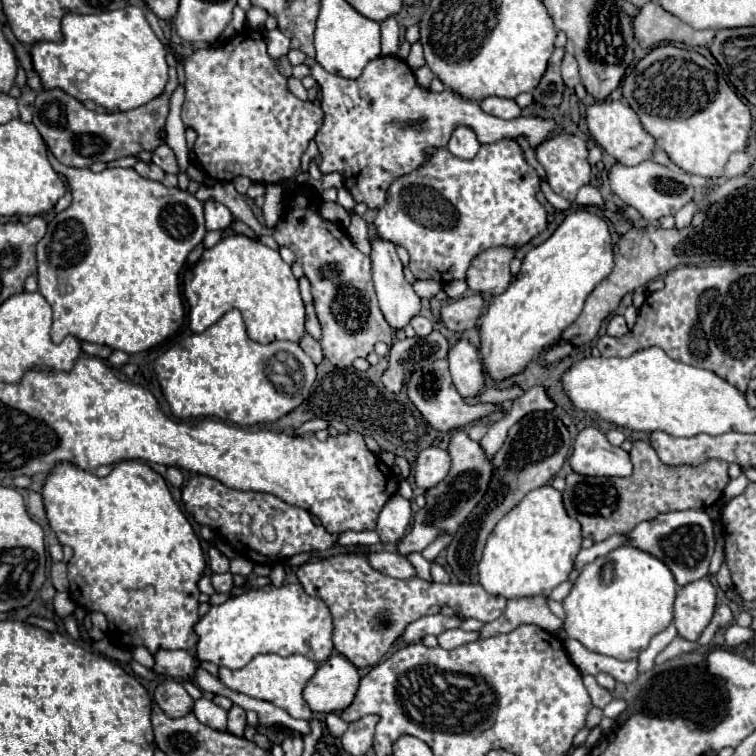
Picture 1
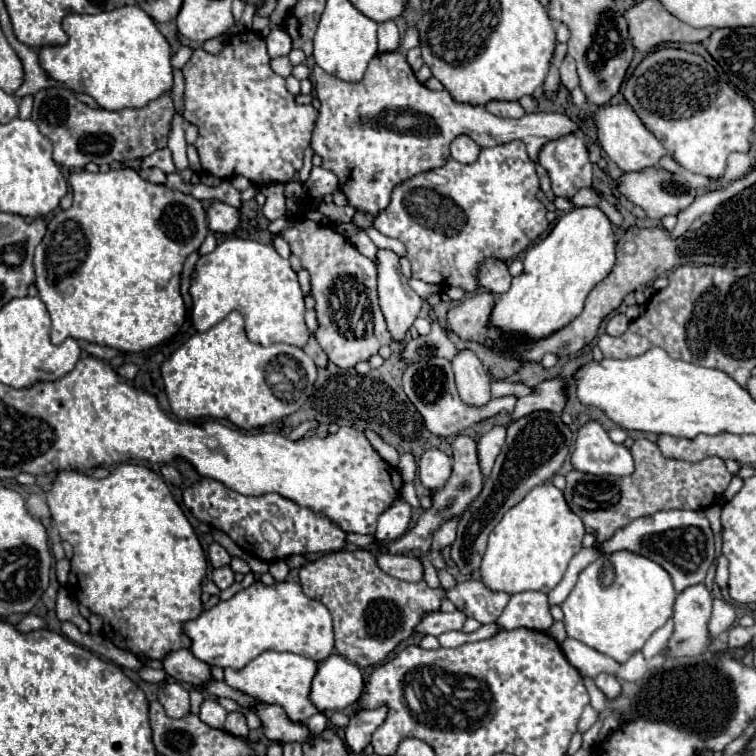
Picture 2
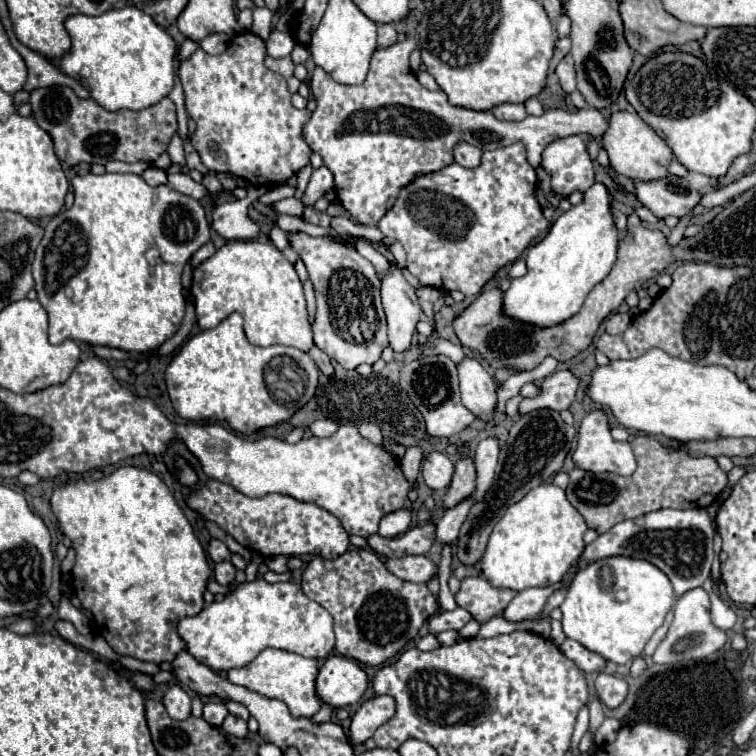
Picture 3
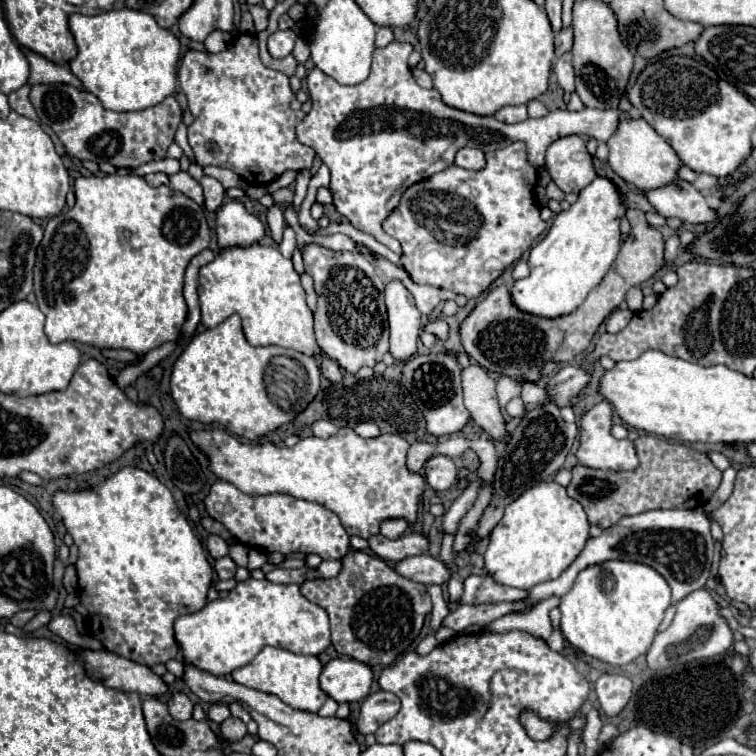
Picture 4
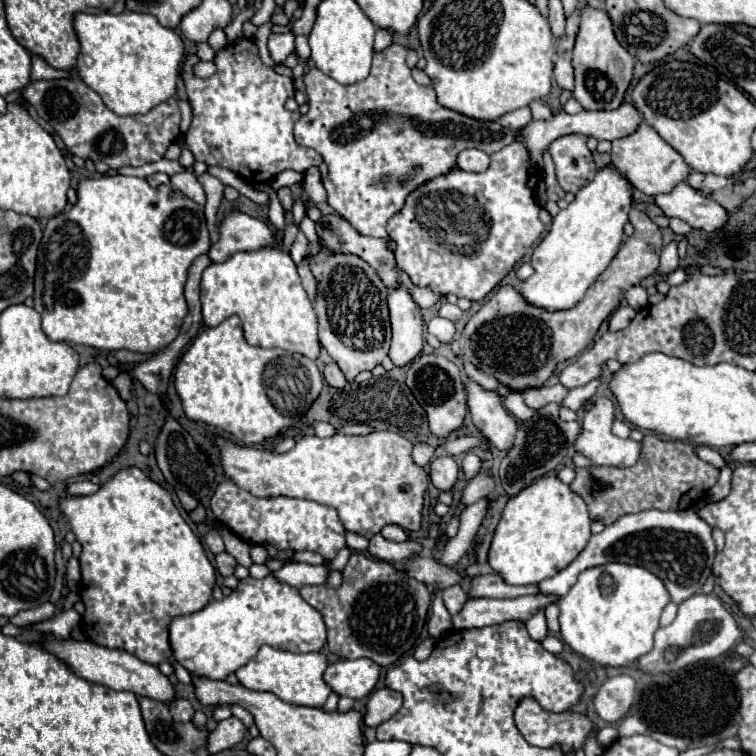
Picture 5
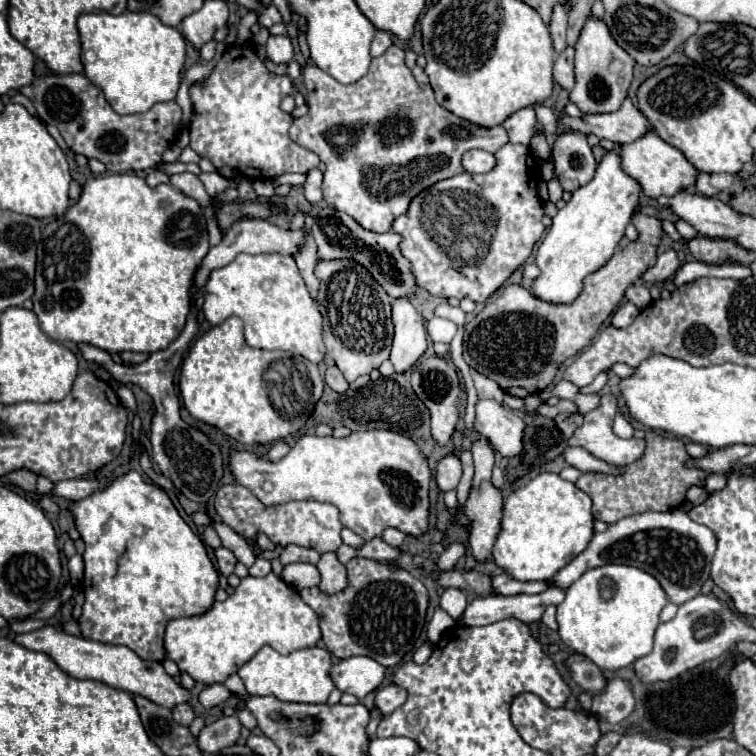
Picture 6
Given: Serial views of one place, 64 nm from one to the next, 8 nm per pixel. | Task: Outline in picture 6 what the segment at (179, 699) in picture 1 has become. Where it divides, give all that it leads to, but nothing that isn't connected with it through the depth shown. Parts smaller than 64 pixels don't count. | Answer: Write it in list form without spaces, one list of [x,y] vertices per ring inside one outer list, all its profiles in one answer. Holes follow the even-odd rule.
[[[178,704],[176,708],[172,708],[172,714],[174,714],[174,720],[184,726],[188,726],[194,720],[194,710],[190,704]]]

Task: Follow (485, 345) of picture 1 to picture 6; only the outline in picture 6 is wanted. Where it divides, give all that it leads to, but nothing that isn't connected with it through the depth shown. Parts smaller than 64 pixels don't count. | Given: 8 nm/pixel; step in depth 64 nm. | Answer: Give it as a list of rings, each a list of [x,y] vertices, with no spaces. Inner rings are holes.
[[[610,150],[598,164],[592,182],[578,188],[572,194],[572,200],[552,218],[552,226],[536,252],[540,276],[534,278],[530,292],[538,300],[550,304],[570,304],[576,300],[584,288],[582,280],[612,258],[624,236],[624,228],[638,206],[638,194],[638,182],[620,168],[618,150]]]

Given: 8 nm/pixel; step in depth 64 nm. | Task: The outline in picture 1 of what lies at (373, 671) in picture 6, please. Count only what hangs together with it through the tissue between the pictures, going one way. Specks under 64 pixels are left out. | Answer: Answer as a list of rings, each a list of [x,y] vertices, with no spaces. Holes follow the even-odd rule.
[[[332,654],[326,662],[322,662],[316,674],[304,686],[304,700],[316,714],[342,712],[348,704],[352,704],[358,690],[358,670],[356,666],[340,656]]]

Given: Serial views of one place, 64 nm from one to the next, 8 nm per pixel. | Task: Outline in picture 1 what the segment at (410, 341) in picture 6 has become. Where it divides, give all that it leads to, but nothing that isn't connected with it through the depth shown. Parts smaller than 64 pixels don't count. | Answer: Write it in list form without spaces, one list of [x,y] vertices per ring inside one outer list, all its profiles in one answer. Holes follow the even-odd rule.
[[[368,224],[368,240],[370,240],[370,246],[372,246],[372,252],[370,252],[372,282],[374,282],[374,290],[376,290],[376,296],[378,296],[380,310],[382,310],[384,318],[388,320],[388,324],[394,330],[400,330],[410,322],[410,318],[414,318],[420,312],[420,296],[412,290],[412,286],[406,282],[406,278],[402,274],[402,264],[400,264],[400,258],[396,254],[396,244],[384,240],[376,232],[374,224]]]

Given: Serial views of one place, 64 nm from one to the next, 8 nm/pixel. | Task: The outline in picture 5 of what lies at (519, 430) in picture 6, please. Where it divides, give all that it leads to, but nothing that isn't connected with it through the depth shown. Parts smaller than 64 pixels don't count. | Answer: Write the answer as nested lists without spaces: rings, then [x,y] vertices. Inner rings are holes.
[[[466,380],[468,392],[468,410],[474,420],[474,426],[486,436],[498,450],[510,450],[518,424],[504,410],[500,398],[492,390],[484,390],[478,382]]]

